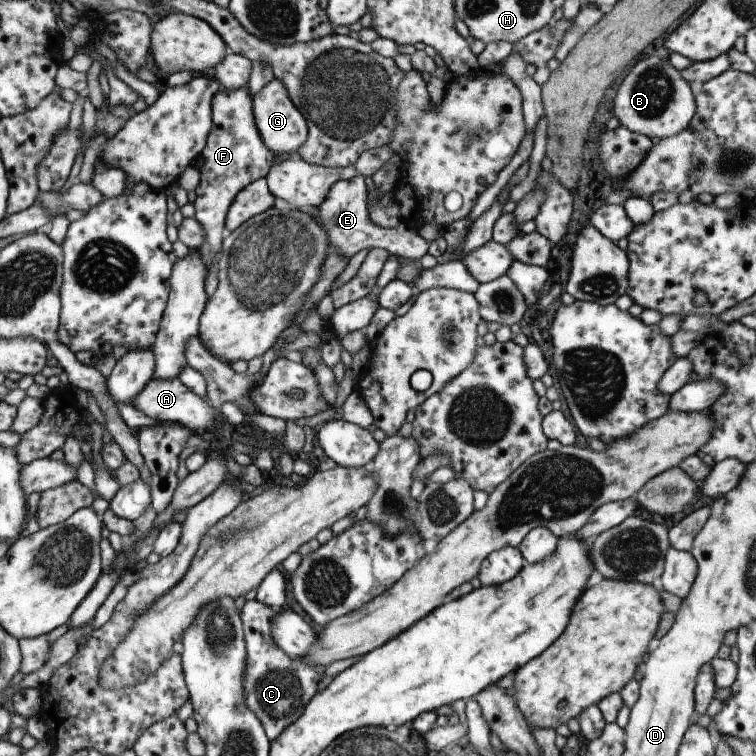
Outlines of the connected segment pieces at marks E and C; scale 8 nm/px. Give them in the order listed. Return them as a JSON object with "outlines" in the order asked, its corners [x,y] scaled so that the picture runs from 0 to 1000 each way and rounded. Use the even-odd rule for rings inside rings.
{"outlines":[[[[470,231],[463,238],[448,238],[442,241],[433,253],[427,267],[419,275],[419,287],[426,291],[433,313],[444,325],[444,335],[458,345],[480,328],[495,329],[501,327],[525,337],[540,341],[549,341],[546,348],[548,368],[556,361],[554,341],[557,341],[569,324],[569,319],[557,315],[550,310],[546,300],[538,299],[533,291],[528,291],[520,300],[504,302],[496,299],[487,287],[485,254],[481,245],[483,234]]],[[[337,792],[324,795],[319,804],[317,821],[325,872],[323,881],[323,927],[333,943],[340,946],[351,974],[358,981],[389,952],[398,947],[402,934],[419,915],[418,905],[426,896],[425,886],[381,869],[357,840],[357,820],[373,804],[360,806]]]]}

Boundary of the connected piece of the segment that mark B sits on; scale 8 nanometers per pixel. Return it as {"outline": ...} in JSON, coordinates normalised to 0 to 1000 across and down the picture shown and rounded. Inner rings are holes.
{"outline":[[[865,70],[852,74],[851,78],[845,77],[816,116],[811,131],[811,151],[819,164],[856,183],[876,184],[901,175],[911,164],[919,144],[919,131],[911,118],[911,110],[901,103],[897,93],[888,89],[884,77],[880,81],[873,79]]]}

